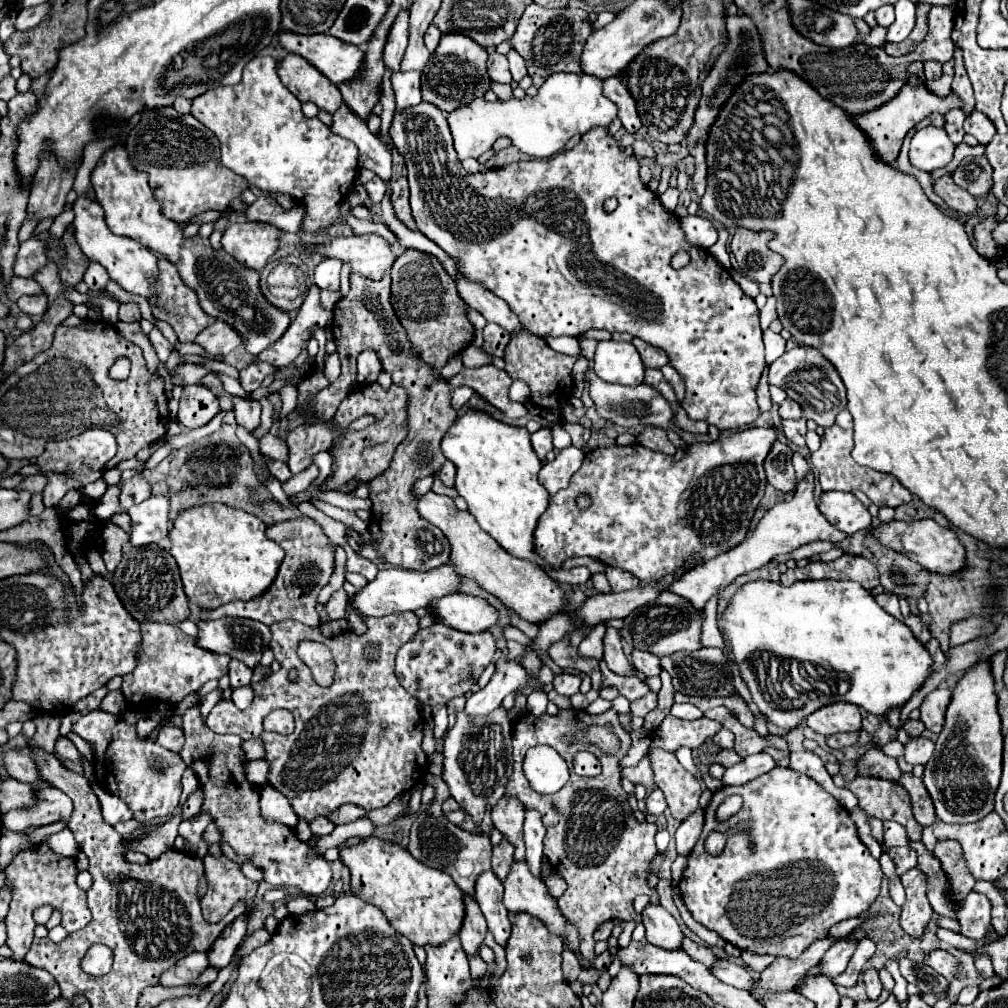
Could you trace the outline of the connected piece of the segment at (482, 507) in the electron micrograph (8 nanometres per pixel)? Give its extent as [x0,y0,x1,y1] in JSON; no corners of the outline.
[441,410,591,586]

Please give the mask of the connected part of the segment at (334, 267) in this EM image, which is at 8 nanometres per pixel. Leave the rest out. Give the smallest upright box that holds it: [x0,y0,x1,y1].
[315,258,342,290]

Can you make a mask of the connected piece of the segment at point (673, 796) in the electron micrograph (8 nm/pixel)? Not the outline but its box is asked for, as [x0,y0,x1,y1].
[647,748,701,820]

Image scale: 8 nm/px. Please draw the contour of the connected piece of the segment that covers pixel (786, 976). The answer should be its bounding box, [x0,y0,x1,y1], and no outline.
[753,938,839,1000]

